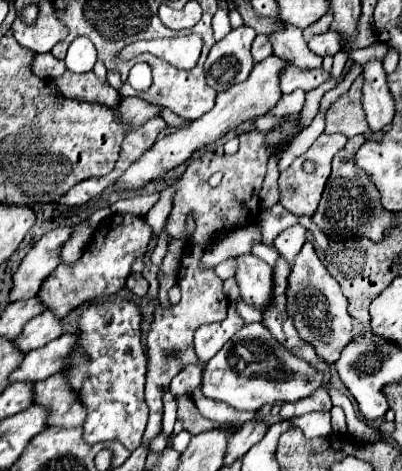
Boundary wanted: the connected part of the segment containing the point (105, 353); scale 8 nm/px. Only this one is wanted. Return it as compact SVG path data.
M108 299L90 305L78 321L78 345L70 353L60 373L68 375L70 387L86 407L84 441L120 441L128 451L140 445L148 423L148 405L144 403L146 351L140 343L140 307L132 299Z

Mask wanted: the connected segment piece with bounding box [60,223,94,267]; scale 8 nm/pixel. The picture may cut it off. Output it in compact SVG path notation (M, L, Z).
M88 223L78 225L78 231L68 239L66 247L62 247L60 259L62 259L62 263L64 263L64 265L68 265L68 267L70 267L70 265L74 265L74 263L82 257L84 249L86 249L86 245L88 245L88 241L90 241L92 231L94 231L94 229L92 229Z

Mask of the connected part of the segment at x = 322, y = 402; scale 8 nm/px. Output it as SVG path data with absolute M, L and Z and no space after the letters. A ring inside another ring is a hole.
M320 387L306 399L300 399L296 403L284 403L280 409L280 417L290 419L294 415L304 415L304 413L312 413L312 411L330 411L330 409L332 409L330 395L324 387Z

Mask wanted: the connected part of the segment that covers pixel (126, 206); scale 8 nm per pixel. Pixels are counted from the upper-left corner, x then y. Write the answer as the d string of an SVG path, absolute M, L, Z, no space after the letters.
M160 192L152 194L136 195L129 198L122 198L112 204L112 213L116 215L133 214L145 217L148 209L152 209L153 205L160 199Z

